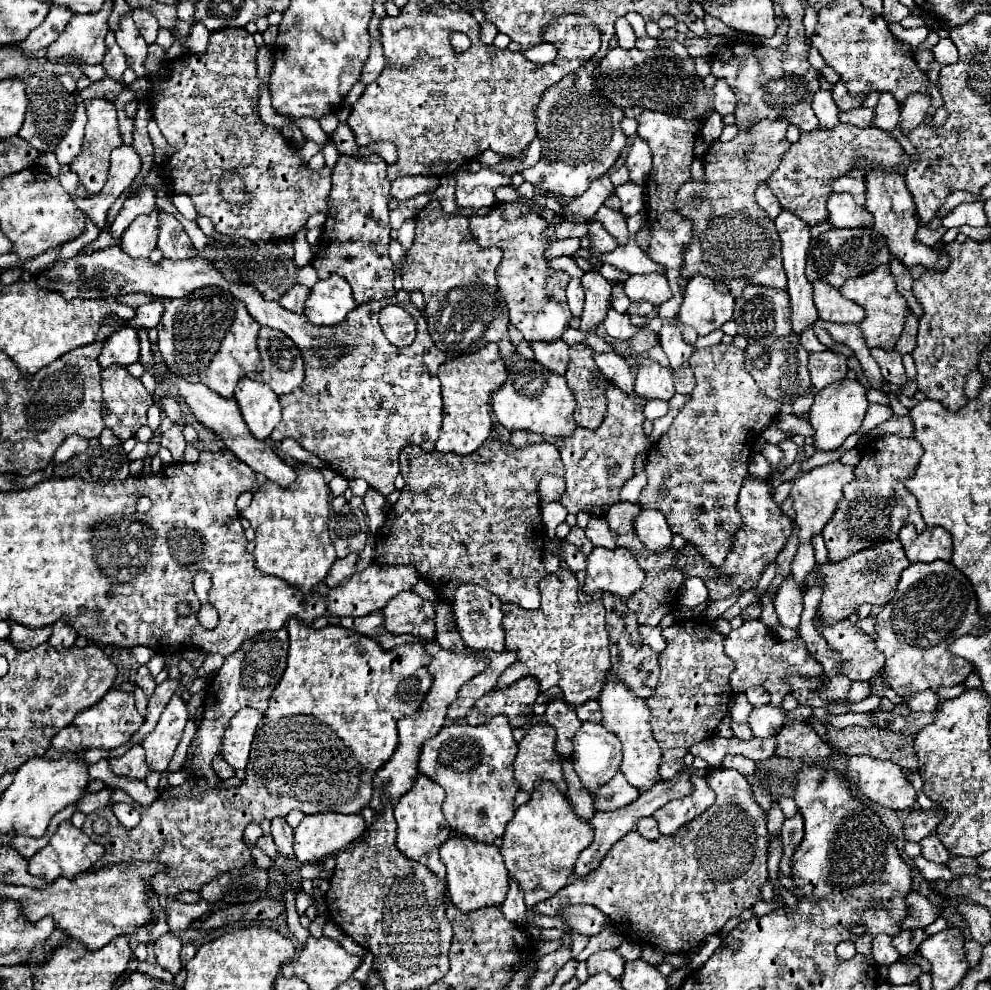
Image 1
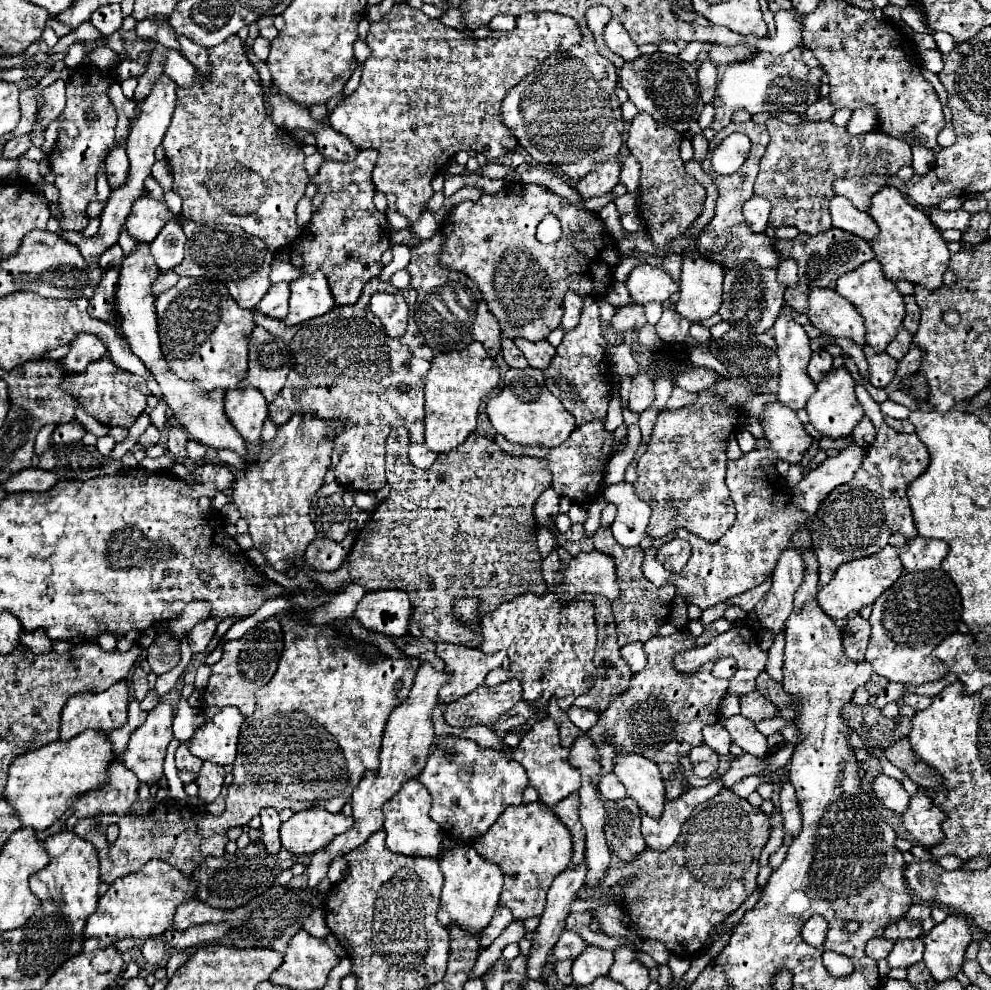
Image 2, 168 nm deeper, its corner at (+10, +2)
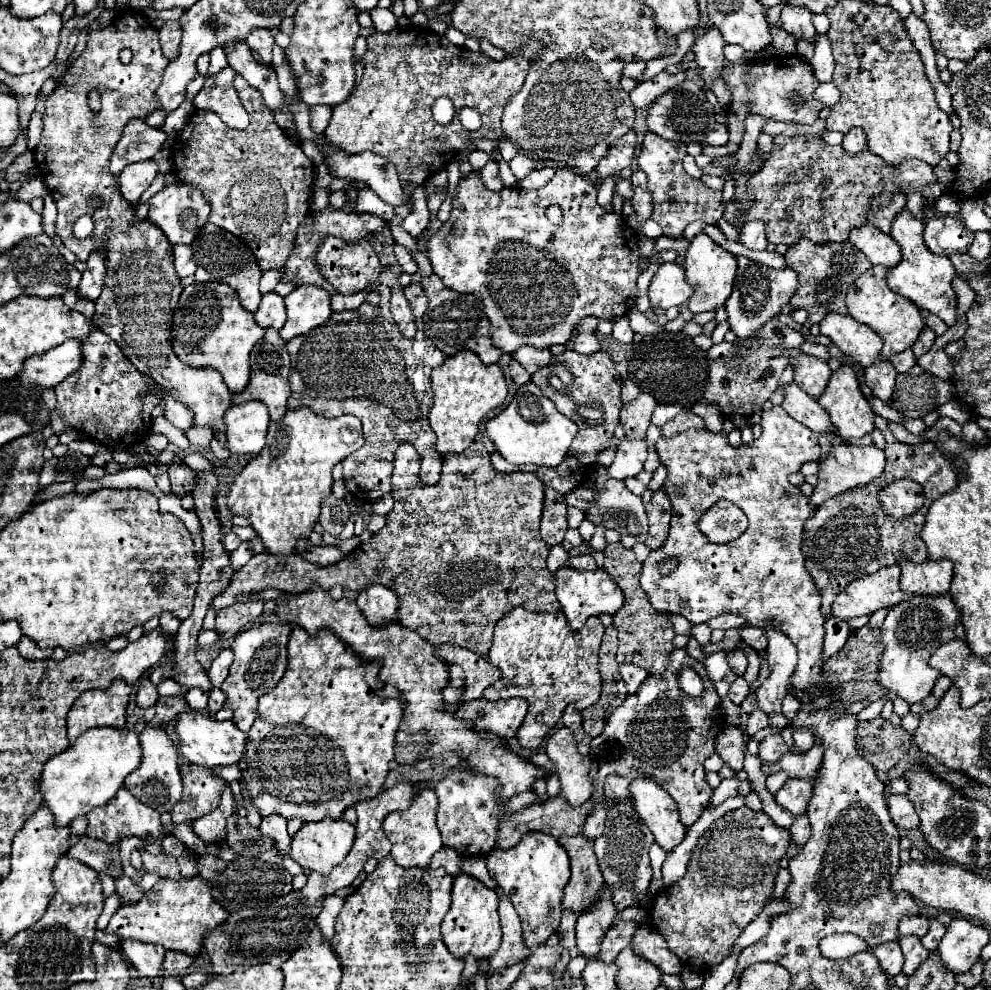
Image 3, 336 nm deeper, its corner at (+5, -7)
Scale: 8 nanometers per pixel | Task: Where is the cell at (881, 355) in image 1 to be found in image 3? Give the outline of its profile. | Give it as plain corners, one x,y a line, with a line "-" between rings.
877,360
871,368
865,368
867,386
883,402
889,402
889,398
893,394
895,376
897,376
897,372
889,360

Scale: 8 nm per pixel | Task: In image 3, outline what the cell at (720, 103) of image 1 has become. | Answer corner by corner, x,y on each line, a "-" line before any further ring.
707,22
705,34
701,34
693,44
693,52
697,56
695,62
699,64
699,70
703,72
705,88
711,88
715,78
721,74
723,60
725,60
723,48
725,48
725,40
721,32
711,22

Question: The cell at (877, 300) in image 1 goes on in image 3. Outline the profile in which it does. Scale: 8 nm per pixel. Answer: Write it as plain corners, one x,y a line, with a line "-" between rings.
871,266
865,274
859,276
859,280
855,280
855,284
851,284
847,292
847,308
851,318
871,326
883,338
881,358
885,360
897,352
911,348
919,338
919,334
923,332
923,328
927,326
919,308
907,298
895,294
887,286
887,268
879,268
879,266

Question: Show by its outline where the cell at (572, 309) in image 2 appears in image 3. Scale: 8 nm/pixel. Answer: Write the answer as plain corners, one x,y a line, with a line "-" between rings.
593,316
591,320
583,320
583,324
579,324
577,328
577,334
573,338
573,350
583,354
583,356
593,356
595,352
601,350
601,344
595,336
595,328
597,328
597,322

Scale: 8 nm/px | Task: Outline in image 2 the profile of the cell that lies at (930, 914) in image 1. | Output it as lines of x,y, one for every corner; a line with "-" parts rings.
912,903
910,909
908,909
908,913
906,913
906,919
920,923
924,933
928,933
934,927
934,921
930,917
930,907
924,905
924,903

